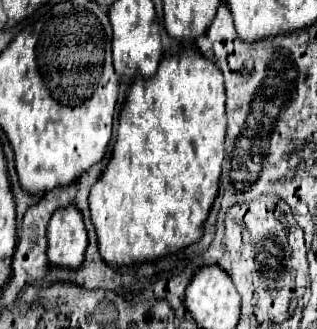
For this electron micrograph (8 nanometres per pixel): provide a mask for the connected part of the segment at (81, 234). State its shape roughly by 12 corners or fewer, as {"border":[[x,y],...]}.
{"border":[[75,206],[47,226],[51,266],[77,270],[87,230]]}

